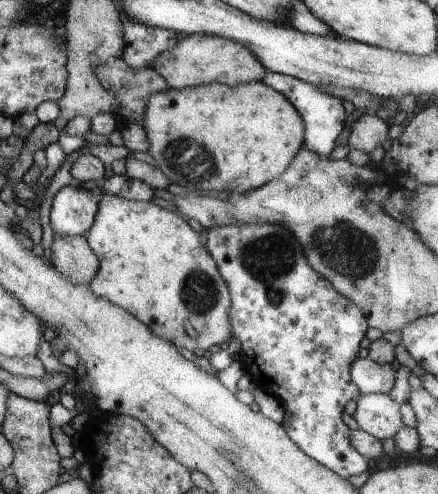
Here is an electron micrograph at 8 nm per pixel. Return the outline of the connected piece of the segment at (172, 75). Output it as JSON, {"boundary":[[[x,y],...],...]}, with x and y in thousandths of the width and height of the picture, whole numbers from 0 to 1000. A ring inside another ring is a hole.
{"boundary":[[[425,71],[393,97],[374,103],[352,121],[358,148],[372,154],[386,178],[418,180],[495,166],[521,174],[596,166],[607,152],[607,136],[582,115],[564,89],[505,73]]]}

